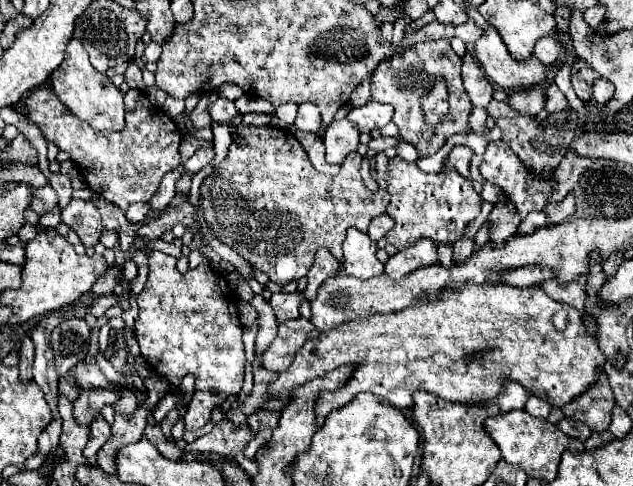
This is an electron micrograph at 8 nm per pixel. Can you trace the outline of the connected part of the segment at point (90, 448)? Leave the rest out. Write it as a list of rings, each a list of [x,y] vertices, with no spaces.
[[[99,415],[99,419],[93,421],[93,425],[91,425],[89,429],[91,429],[91,431],[89,431],[91,437],[89,437],[87,449],[83,449],[83,453],[85,453],[87,461],[91,463],[91,467],[95,467],[95,465],[97,465],[97,451],[105,445],[105,441],[107,441],[107,437],[109,437],[109,425],[107,425],[107,421]]]

